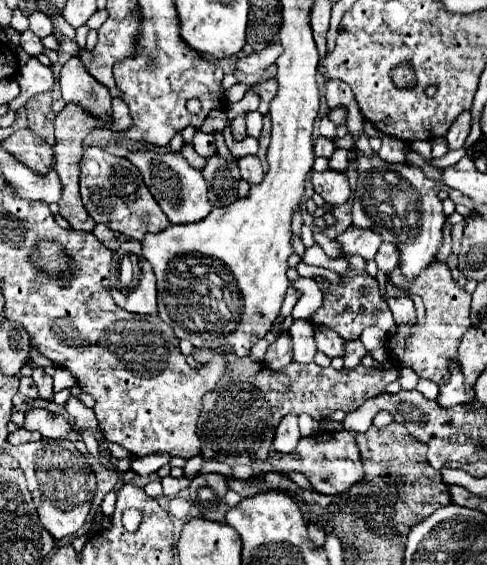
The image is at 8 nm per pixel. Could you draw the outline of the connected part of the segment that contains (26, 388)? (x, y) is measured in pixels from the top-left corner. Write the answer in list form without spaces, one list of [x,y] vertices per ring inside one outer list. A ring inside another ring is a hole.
[[[21,377],[21,385],[19,385],[19,391],[29,397],[29,399],[39,399],[39,393],[37,393],[37,387],[33,383],[31,377]]]

